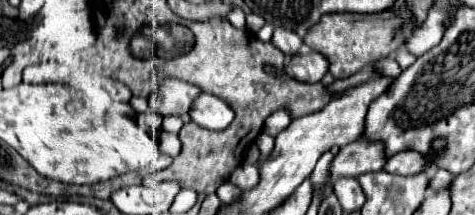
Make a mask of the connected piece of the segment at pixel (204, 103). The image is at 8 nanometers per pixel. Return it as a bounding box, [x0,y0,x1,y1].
[189,92,235,130]

